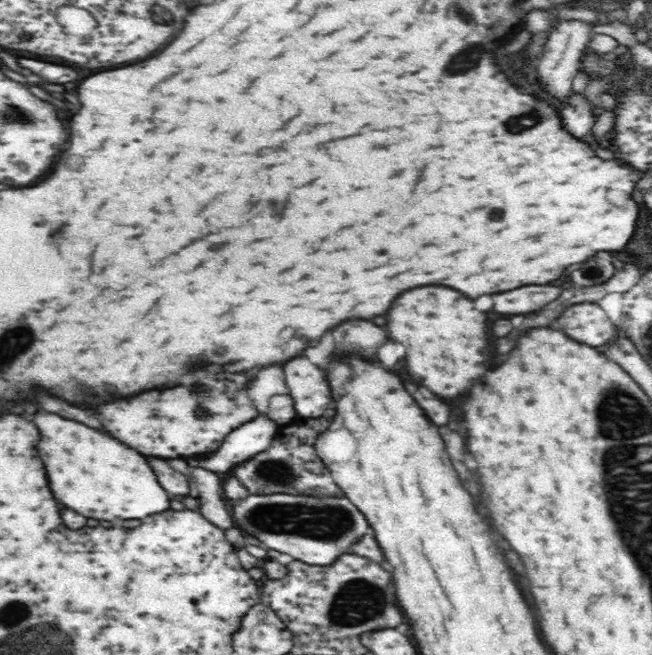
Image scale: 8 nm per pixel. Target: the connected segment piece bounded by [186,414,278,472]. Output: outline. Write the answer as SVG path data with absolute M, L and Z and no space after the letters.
M258 414L254 422L247 422L246 426L240 426L238 430L230 432L224 438L222 446L214 452L214 458L210 458L210 462L194 462L193 457L186 458L186 462L190 466L211 472L226 472L254 454L268 450L270 442L274 442L276 432L278 432L278 424L272 418Z

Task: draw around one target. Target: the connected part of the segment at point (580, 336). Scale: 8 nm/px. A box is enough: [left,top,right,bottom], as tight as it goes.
[558,304,616,346]

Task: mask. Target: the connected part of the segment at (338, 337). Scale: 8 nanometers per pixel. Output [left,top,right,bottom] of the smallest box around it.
[332,320,388,362]

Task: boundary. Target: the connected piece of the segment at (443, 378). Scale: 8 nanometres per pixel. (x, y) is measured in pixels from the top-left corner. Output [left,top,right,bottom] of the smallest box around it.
[388,286,494,398]

